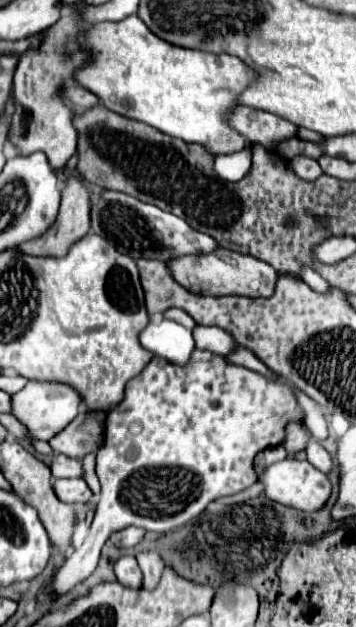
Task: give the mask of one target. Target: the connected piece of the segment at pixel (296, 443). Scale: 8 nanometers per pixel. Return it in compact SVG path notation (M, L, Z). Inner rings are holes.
M294 422L292 428L286 430L282 446L288 450L288 456L292 456L296 450L304 450L306 442L310 440L310 434L302 422Z

